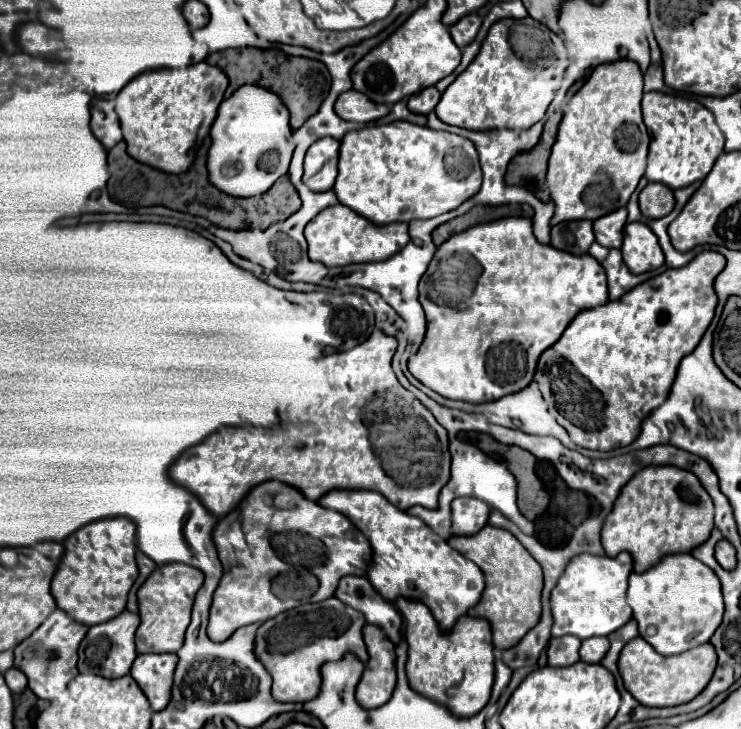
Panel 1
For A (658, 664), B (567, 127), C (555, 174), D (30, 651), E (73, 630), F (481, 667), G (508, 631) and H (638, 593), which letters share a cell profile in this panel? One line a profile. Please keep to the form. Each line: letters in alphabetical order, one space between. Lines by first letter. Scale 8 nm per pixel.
A
B C
D E
F
G
H

